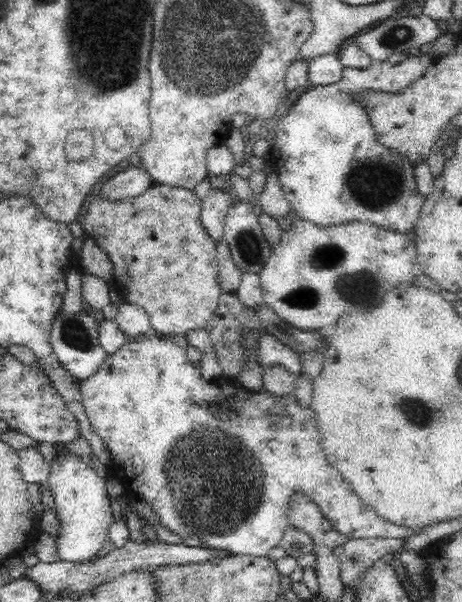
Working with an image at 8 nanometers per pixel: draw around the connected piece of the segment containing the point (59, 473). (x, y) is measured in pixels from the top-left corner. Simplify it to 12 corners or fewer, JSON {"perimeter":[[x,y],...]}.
{"perimeter":[[56,451],[48,486],[62,561],[90,561],[113,520],[88,459]]}

